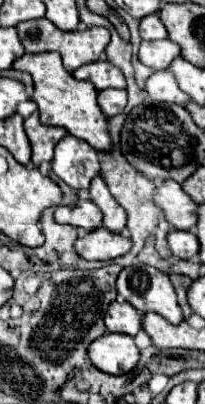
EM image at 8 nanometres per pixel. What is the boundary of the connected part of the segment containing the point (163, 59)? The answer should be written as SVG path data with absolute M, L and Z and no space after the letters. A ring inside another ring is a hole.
M169 38L165 40L143 40L139 46L139 60L141 64L149 66L151 70L165 70L169 68L171 60L179 56L179 46L171 42Z

